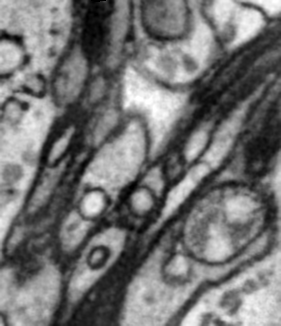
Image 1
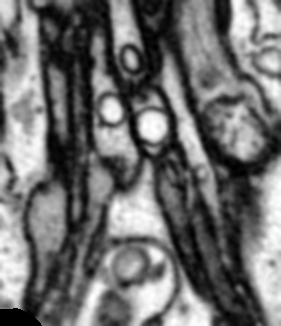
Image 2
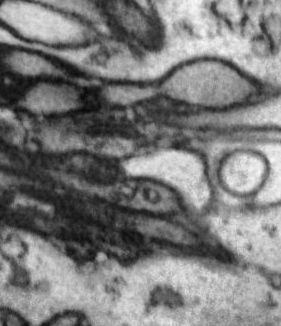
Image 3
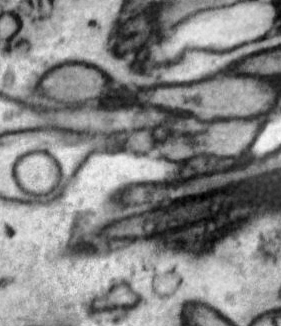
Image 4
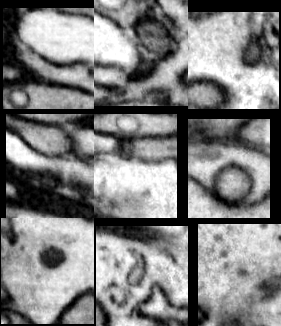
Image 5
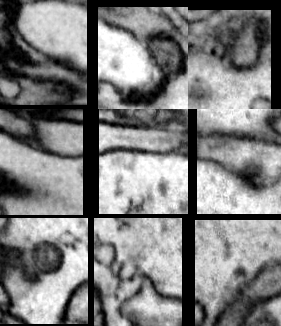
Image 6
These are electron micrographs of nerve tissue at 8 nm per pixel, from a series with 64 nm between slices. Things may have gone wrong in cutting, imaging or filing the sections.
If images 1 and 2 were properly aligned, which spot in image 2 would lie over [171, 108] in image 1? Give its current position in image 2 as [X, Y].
[151, 225]

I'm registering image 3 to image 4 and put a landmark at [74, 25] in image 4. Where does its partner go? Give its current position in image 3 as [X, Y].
[206, 25]

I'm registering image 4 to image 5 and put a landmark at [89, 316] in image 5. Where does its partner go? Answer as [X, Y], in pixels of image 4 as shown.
[191, 318]

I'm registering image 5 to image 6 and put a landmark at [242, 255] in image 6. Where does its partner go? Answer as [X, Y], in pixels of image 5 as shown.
[245, 259]

